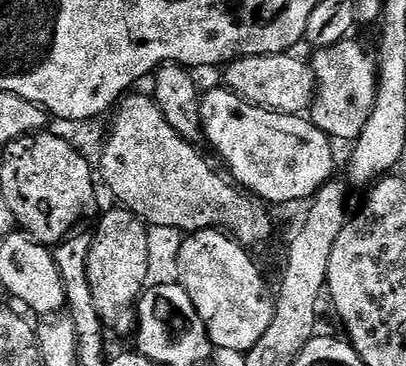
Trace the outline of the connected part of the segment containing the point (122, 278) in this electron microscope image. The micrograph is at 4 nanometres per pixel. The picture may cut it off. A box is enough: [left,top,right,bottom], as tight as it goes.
[86,207,149,334]

